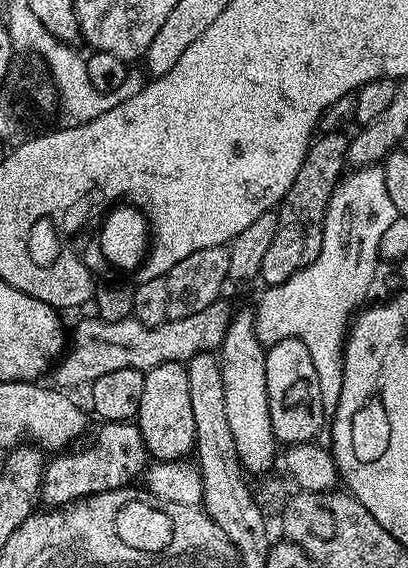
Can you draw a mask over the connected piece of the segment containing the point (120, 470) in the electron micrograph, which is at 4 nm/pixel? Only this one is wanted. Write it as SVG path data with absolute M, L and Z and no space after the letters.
M102 422L97 425L90 444L83 443L83 448L63 451L54 461L45 465L42 473L40 496L47 500L47 505L61 506L72 500L81 500L84 496L95 496L108 490L125 488L133 485L134 480L143 475L148 467L148 453L144 438L134 422Z

